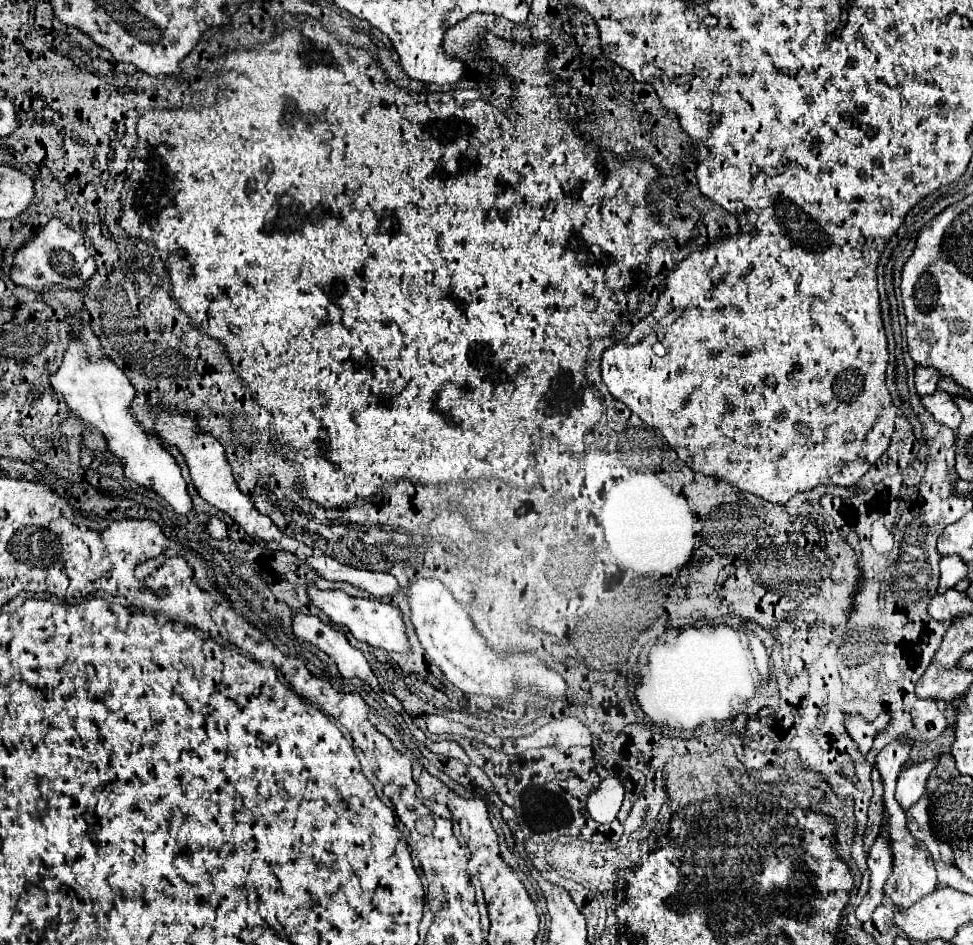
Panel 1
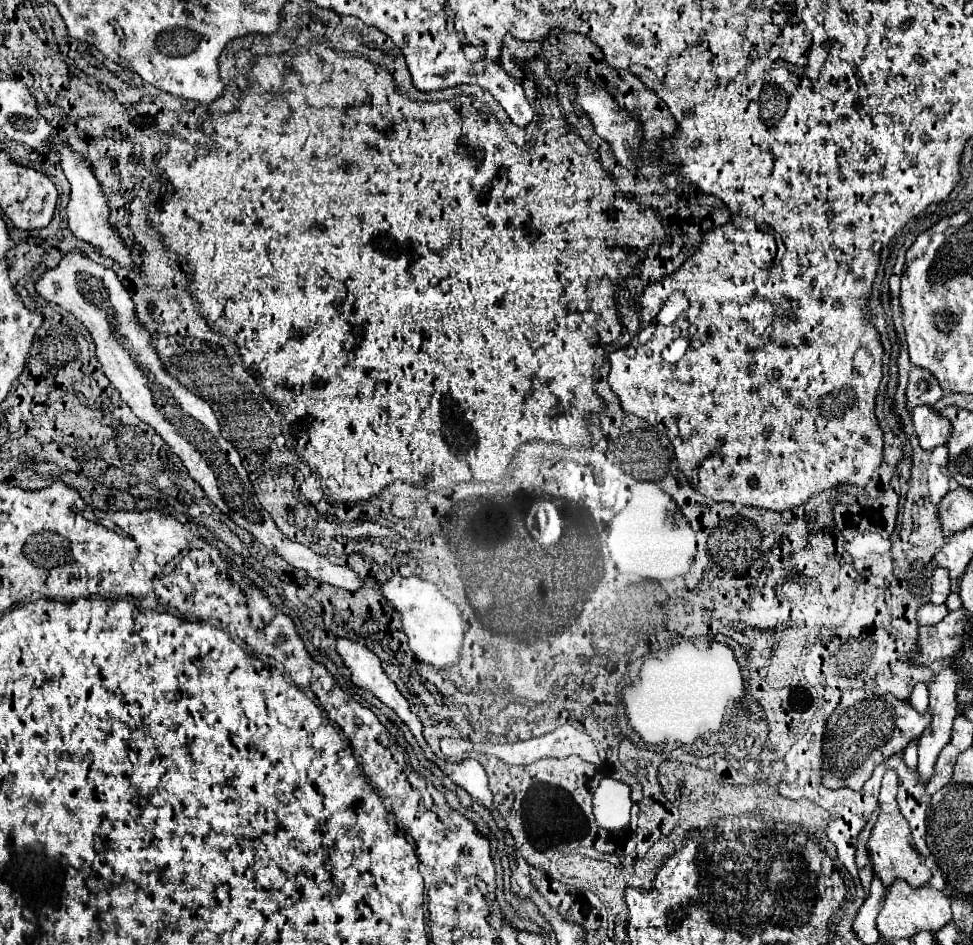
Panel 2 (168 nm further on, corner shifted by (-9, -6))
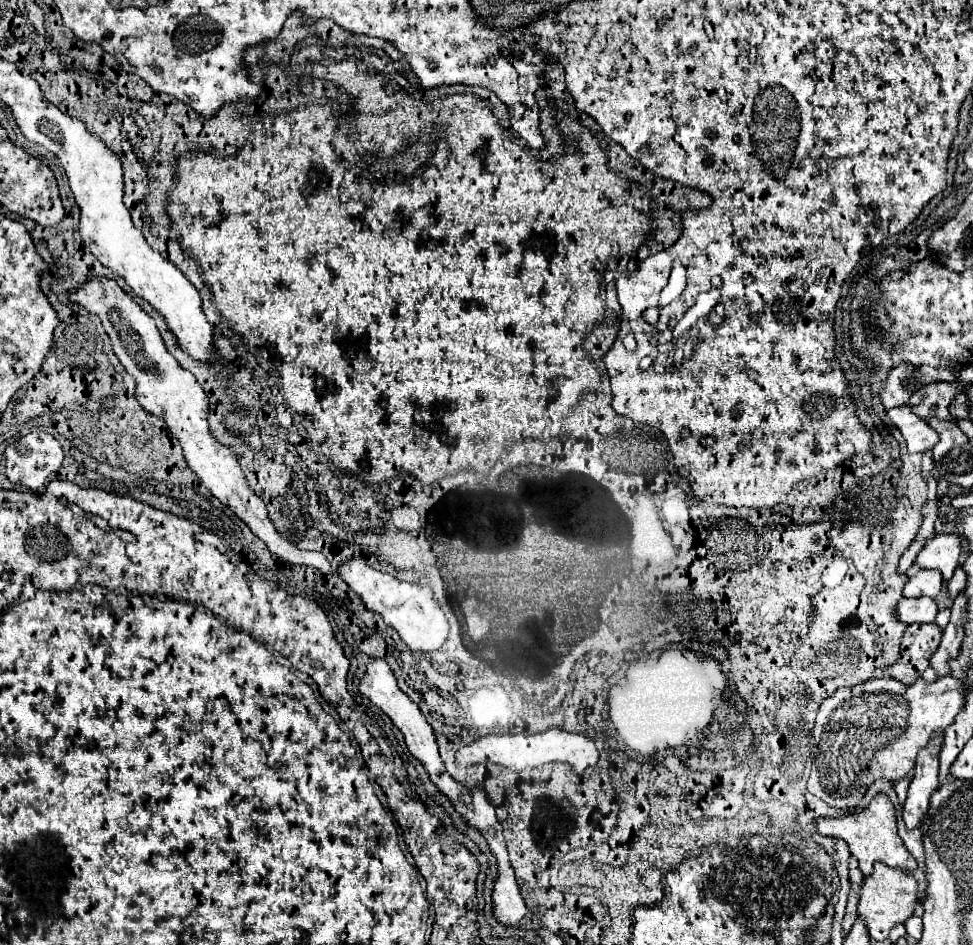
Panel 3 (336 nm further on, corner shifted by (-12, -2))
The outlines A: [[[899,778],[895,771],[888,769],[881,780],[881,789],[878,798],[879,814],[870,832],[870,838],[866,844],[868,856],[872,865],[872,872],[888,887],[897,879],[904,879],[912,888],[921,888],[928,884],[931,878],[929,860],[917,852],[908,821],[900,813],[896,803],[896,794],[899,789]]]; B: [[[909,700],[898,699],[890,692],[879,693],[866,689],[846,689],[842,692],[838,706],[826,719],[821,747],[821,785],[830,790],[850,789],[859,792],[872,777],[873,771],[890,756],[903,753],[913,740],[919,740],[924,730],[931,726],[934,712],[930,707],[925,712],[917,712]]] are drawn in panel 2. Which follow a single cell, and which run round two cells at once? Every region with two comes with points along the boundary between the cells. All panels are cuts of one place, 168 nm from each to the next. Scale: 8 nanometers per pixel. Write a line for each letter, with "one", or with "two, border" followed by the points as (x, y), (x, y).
A: one
B: one

